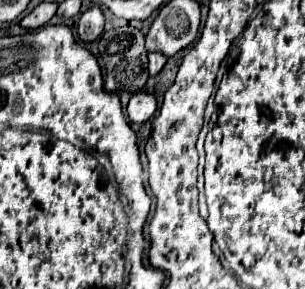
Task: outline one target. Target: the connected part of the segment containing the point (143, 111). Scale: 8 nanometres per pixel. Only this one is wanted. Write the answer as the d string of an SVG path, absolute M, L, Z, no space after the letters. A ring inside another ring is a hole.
M144 92L134 94L130 98L130 102L128 102L126 112L128 112L130 122L142 124L142 122L146 122L146 120L150 120L154 116L154 112L156 112L156 100L154 100L152 94L144 94Z

